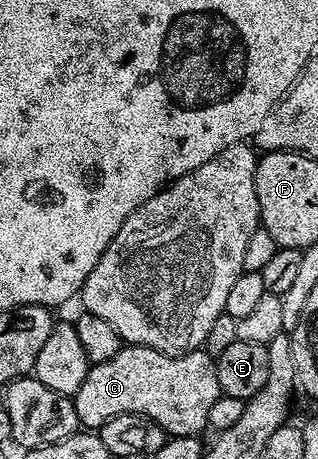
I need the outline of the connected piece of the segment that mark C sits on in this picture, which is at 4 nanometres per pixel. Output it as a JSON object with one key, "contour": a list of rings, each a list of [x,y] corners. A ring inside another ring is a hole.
{"contour":[[[123,346],[112,361],[95,363],[84,377],[80,389],[72,396],[78,422],[83,428],[97,429],[117,415],[140,415],[153,426],[161,427],[167,436],[197,436],[207,430],[208,413],[222,394],[216,377],[216,362],[205,350],[190,351],[186,355],[165,355],[151,347]]]}

